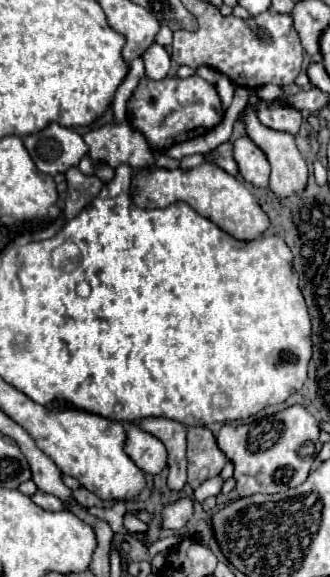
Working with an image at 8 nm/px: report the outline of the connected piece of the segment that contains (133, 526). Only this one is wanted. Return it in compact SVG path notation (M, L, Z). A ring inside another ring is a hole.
M126 515L124 517L124 527L130 531L130 533L146 533L148 529L150 529L150 525L148 523L142 523L138 517L134 517L134 515Z

